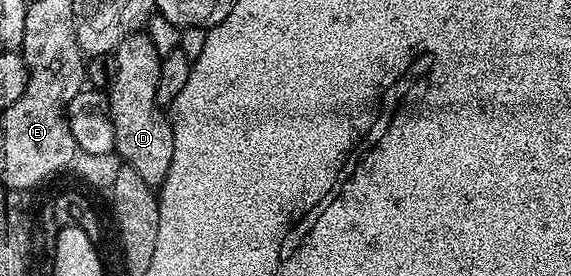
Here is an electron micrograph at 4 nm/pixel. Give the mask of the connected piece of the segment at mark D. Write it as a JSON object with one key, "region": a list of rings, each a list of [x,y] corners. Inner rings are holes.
{"region":[[[142,31],[131,33],[120,42],[113,55],[117,62],[117,78],[113,78],[113,86],[109,89],[111,102],[111,121],[115,131],[115,152],[123,159],[122,163],[131,168],[145,182],[152,186],[162,185],[173,158],[173,130],[168,113],[158,102],[157,86],[161,52],[155,49],[150,35]]]}

